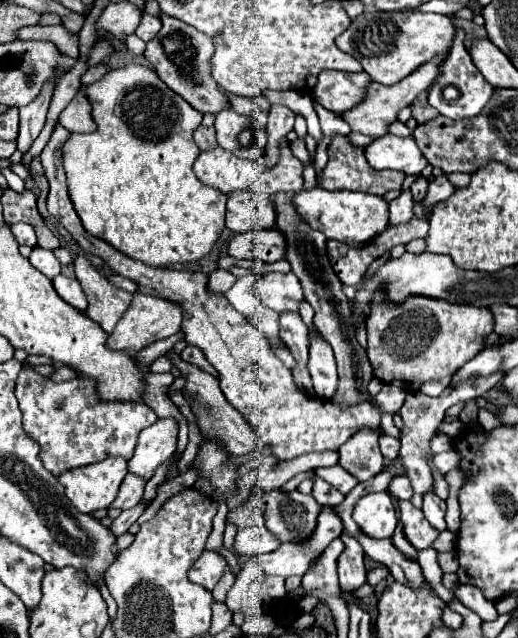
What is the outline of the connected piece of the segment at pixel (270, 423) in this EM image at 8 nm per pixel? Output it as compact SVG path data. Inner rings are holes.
M57 123L49 143L45 145L41 153L41 165L51 185L51 191L47 197L49 213L69 231L69 235L77 241L77 245L83 251L101 257L103 261L107 261L113 273L123 275L131 279L133 283L137 283L139 293L163 297L183 307L185 319L183 319L181 329L185 333L185 341L189 345L199 347L205 353L205 359L219 371L219 383L221 383L223 395L251 423L251 427L257 431L261 439L261 445L269 443L273 447L273 455L285 461L285 459L293 459L305 453L321 453L327 449L337 451L347 439L351 439L351 435L355 435L355 431L363 427L377 431L381 427L383 413L395 415L401 409L407 391L393 387L389 383L385 383L383 389L375 397L371 397L371 401L359 403L359 407L347 407L347 409L337 407L329 399L325 407L323 399L303 395L303 391L295 387L291 369L287 369L281 363L281 359L271 351L271 345L267 343L267 339L255 327L251 327L243 319L241 313L235 311L235 307L227 301L225 293L213 293L209 289L209 277L205 273L147 267L145 263L133 261L125 257L123 253L115 251L103 239L89 235L85 227L81 225L79 215L75 213L71 197L67 195L67 179L65 179L67 175L63 171L63 143L69 137L71 133L65 127L59 127Z

